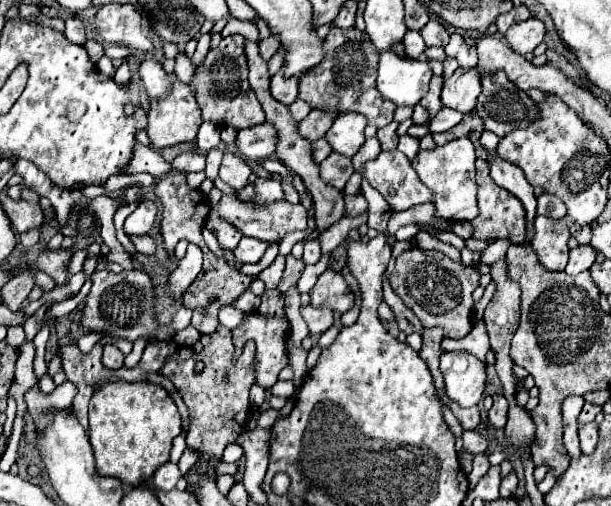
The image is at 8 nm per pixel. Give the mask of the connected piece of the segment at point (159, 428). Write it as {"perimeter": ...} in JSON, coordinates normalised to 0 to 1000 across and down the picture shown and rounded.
{"perimeter":[[[187,751],[164,763],[147,791],[144,830],[157,933],[187,941],[209,960],[229,960],[245,949],[255,925],[275,913],[282,874],[298,854],[295,814],[282,783],[272,767],[245,755]]]}

